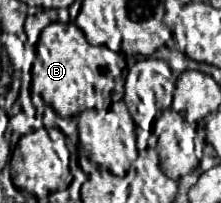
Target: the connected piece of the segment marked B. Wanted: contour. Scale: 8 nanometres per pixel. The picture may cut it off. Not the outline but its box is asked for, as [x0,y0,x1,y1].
[31,23,125,117]

